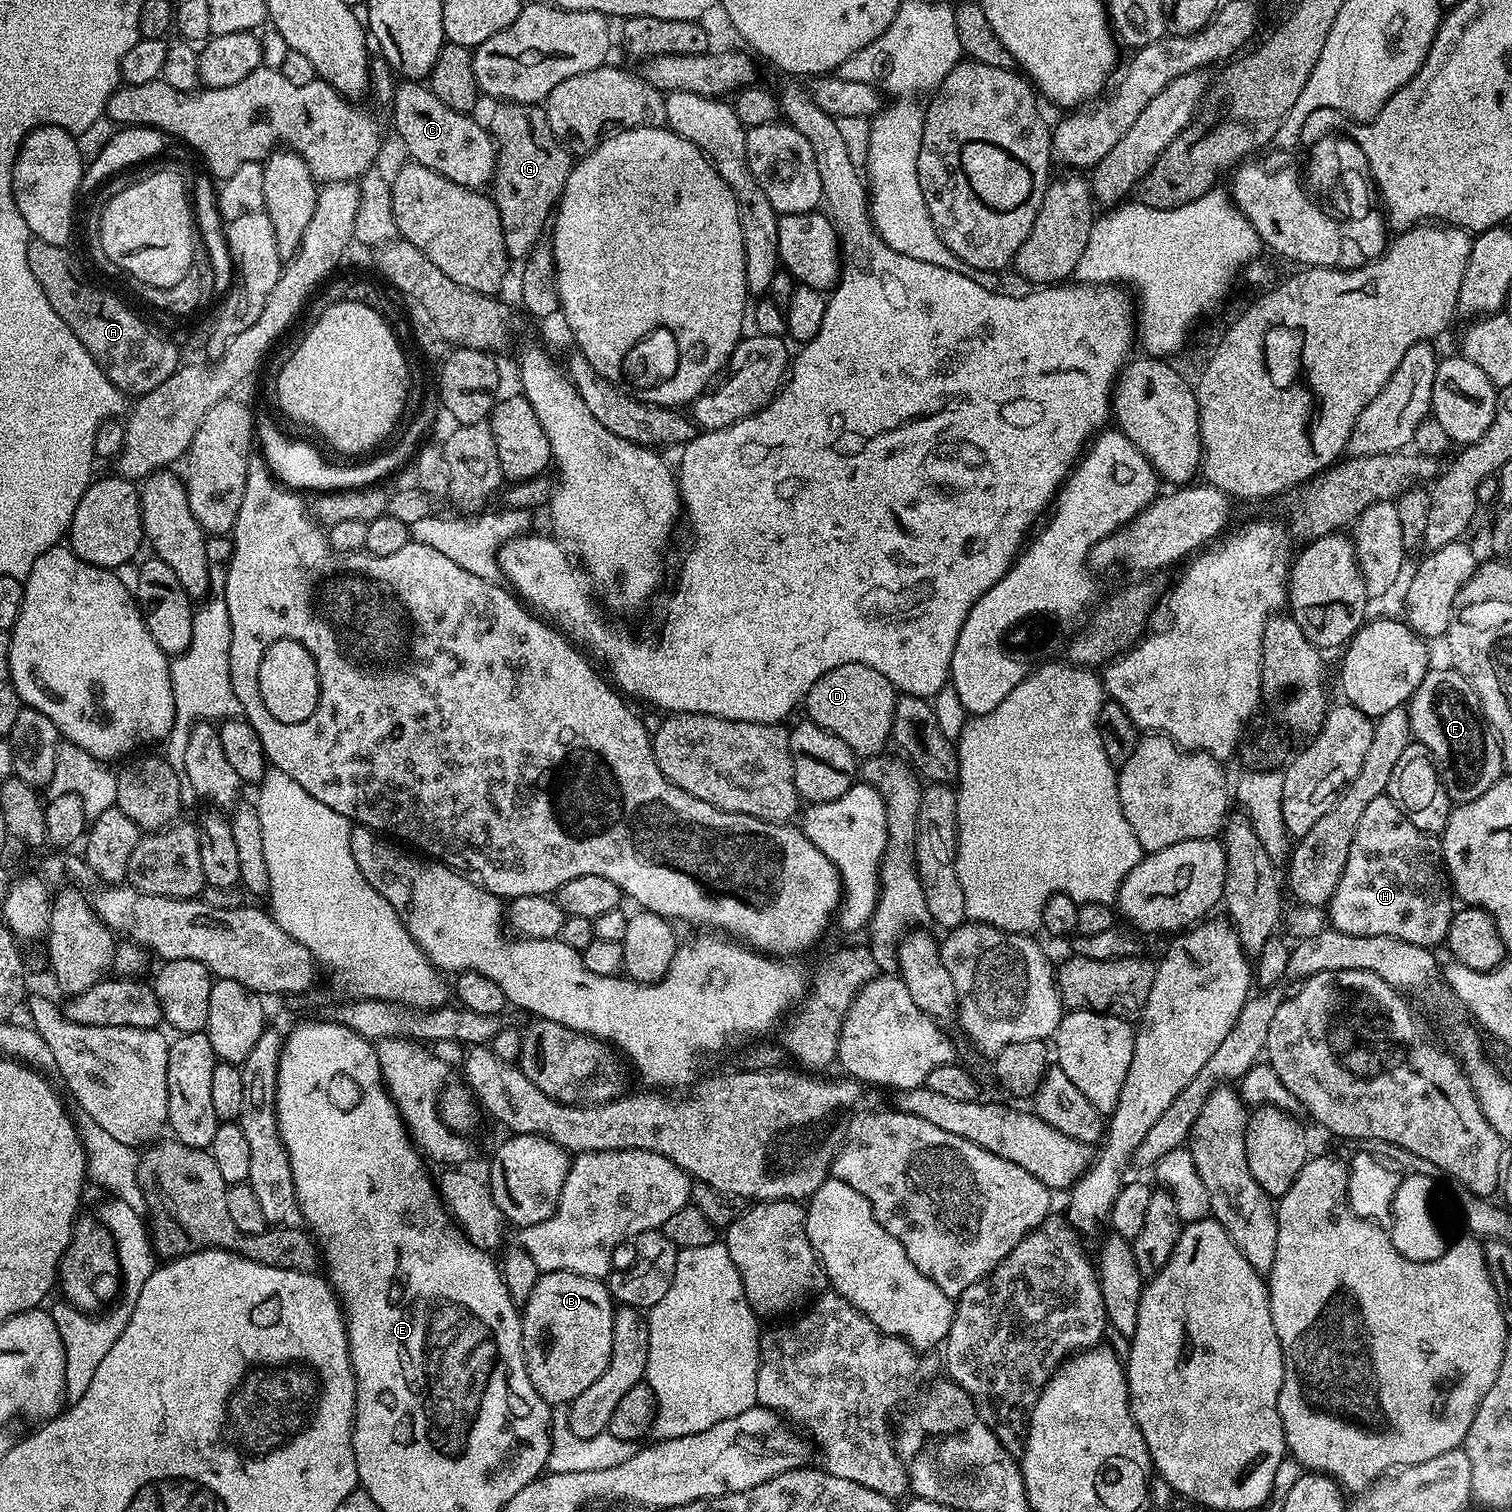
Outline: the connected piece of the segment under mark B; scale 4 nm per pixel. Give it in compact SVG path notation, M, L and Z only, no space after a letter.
M546 1272L540 1275L530 1298L522 1306L520 1325L528 1377L530 1382L534 1382L534 1390L538 1390L549 1406L571 1405L582 1390L590 1390L590 1386L602 1378L612 1361L613 1311L612 1293L603 1279L573 1272Z

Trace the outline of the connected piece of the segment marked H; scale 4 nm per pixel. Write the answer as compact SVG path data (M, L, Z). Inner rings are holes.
M1387 794L1374 798L1374 802L1370 802L1370 806L1366 806L1362 818L1358 818L1358 830L1354 830L1354 842L1350 842L1350 854L1346 858L1346 866L1342 870L1342 878L1338 882L1338 886L1334 890L1334 894L1328 899L1326 911L1330 919L1331 927L1338 932L1345 932L1354 936L1389 936L1390 938L1398 938L1402 942L1414 942L1423 948L1432 948L1436 944L1443 945L1448 939L1448 931L1450 930L1450 922L1454 911L1454 893L1450 887L1450 881L1446 875L1446 869L1442 863L1442 852L1431 835L1422 830L1418 830L1418 826L1414 826L1414 822L1410 822L1410 818L1406 818L1406 814L1402 814L1402 810L1397 806Z

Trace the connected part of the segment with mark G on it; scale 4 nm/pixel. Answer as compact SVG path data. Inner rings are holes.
M501 103L492 112L490 131L497 147L494 199L502 218L502 230L506 238L508 255L513 261L520 262L530 254L532 248L541 243L543 236L540 235L543 232L545 235L546 225L554 209L559 205L560 195L564 192L566 182L572 173L574 156L561 141L557 140L554 130L550 130L550 122L540 104Z

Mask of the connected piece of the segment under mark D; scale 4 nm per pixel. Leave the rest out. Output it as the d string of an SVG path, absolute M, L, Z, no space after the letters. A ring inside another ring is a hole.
M843 664L834 666L810 686L803 707L808 708L807 719L811 723L834 734L834 738L842 738L857 758L871 758L881 755L884 743L889 743L897 695L894 685L878 670L865 664Z

